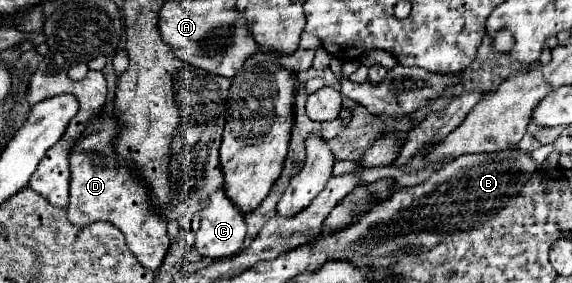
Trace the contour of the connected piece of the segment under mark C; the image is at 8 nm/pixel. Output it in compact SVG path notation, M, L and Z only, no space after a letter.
M220 189L200 211L200 229L196 233L194 249L206 259L232 257L242 249L246 237L244 215Z

